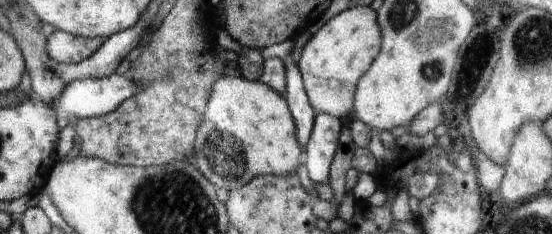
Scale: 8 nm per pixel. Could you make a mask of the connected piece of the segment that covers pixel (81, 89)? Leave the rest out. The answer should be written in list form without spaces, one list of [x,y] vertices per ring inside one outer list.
[[[114,73],[105,78],[74,80],[66,85],[52,108],[58,115],[77,121],[109,114],[138,92],[137,83],[128,75]]]

